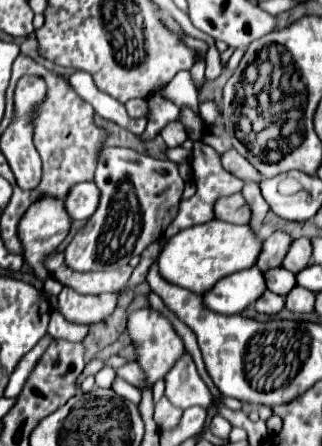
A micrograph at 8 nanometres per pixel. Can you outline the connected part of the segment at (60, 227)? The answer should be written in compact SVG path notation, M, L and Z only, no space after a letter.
M42 196L36 202L30 204L30 208L22 214L18 222L18 238L22 242L22 258L26 264L30 264L36 272L36 276L44 282L48 278L48 272L44 270L42 260L64 242L64 238L70 232L70 218L66 218L66 210L62 210L62 200L54 196Z

